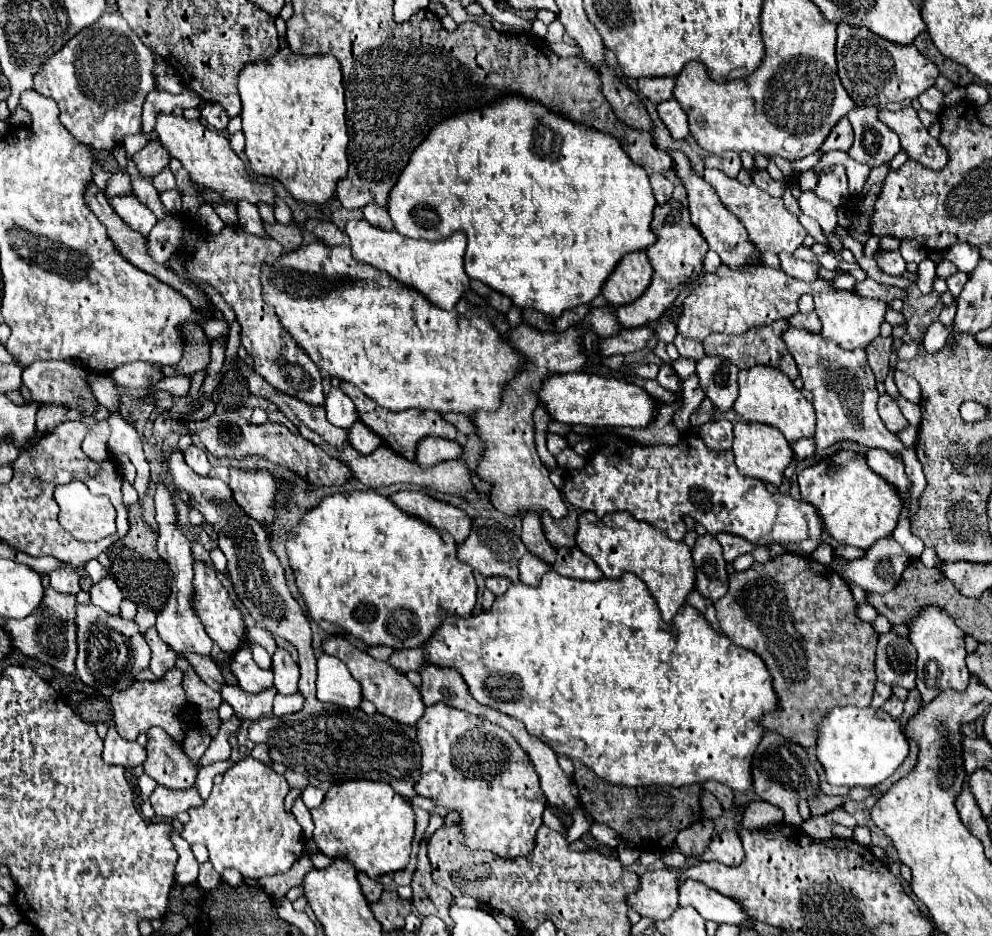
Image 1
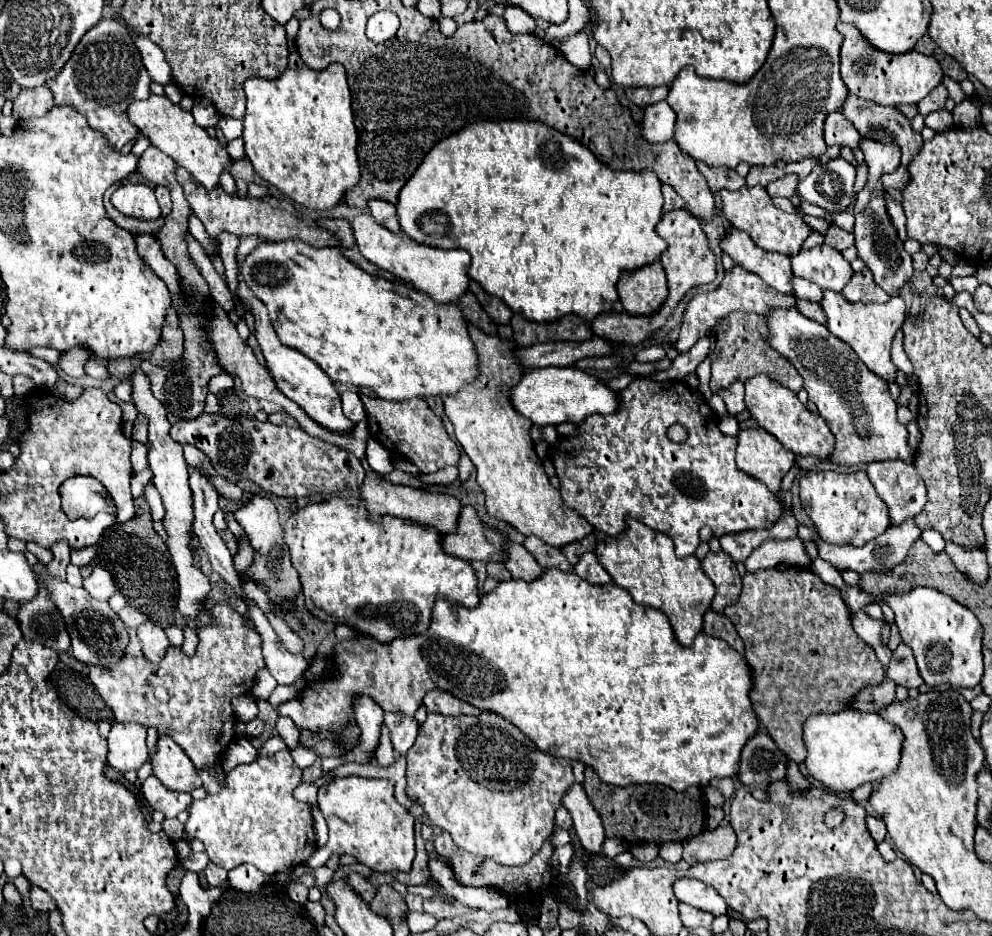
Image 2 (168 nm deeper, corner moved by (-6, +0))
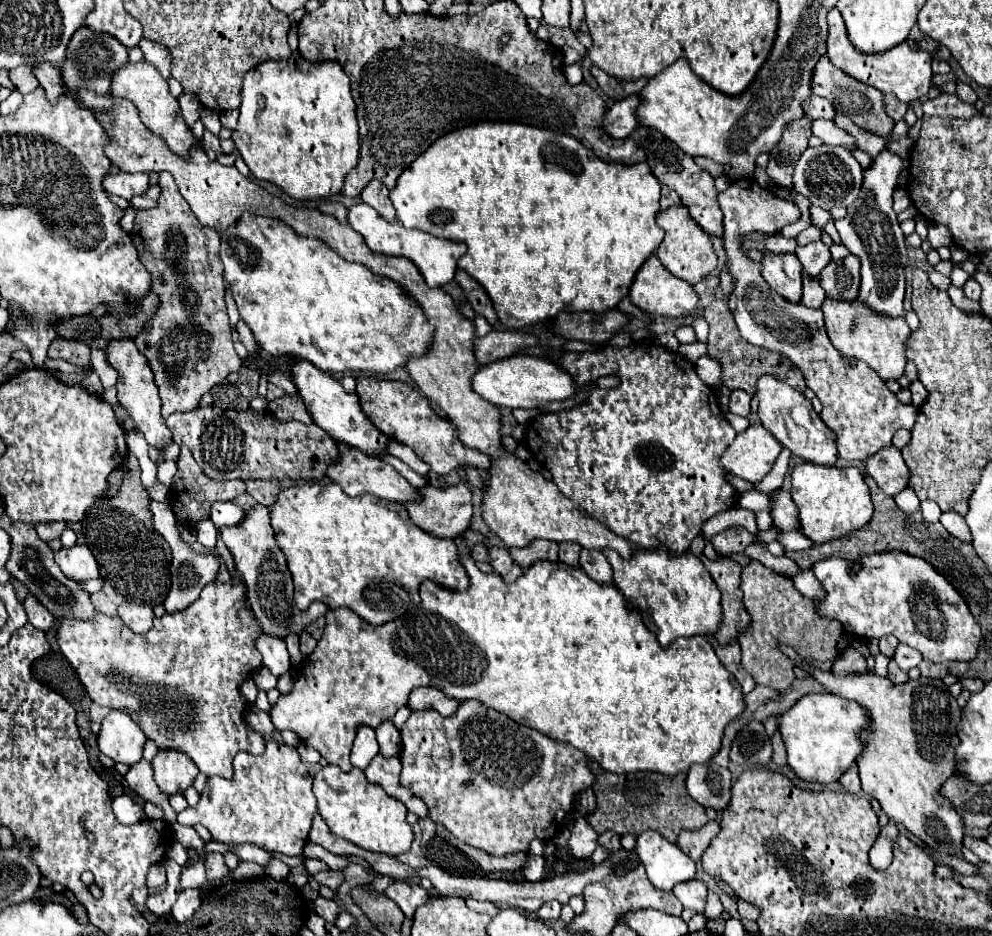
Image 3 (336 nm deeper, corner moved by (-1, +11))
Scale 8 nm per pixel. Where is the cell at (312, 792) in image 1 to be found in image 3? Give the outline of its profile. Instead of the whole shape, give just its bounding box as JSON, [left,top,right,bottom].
[351,727,379,769]

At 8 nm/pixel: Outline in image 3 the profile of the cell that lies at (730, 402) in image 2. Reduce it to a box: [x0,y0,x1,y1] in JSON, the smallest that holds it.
[729,391,751,417]

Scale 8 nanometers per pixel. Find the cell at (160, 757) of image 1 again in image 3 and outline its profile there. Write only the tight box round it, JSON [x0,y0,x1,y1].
[153,751,199,795]

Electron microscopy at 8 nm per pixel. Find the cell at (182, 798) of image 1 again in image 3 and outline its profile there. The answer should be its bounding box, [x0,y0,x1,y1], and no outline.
[123,759,177,825]

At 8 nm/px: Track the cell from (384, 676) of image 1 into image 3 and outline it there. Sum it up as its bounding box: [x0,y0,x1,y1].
[377,721,401,757]

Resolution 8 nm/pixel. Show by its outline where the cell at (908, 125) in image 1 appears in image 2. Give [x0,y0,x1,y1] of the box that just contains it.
[840,96,924,168]

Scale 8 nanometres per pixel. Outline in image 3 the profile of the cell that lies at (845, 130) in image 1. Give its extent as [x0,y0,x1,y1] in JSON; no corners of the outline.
[803,95,835,119]

